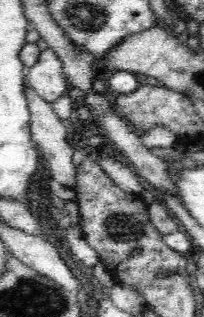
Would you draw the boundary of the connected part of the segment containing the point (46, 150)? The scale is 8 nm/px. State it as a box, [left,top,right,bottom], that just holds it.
[25,85,78,189]

